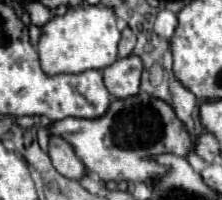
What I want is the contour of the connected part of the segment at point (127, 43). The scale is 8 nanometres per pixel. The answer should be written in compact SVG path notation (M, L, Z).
M125 27L125 29L123 29L121 43L119 43L119 57L127 57L127 55L131 55L133 47L135 47L135 35L133 35L133 31L131 31L129 27Z

